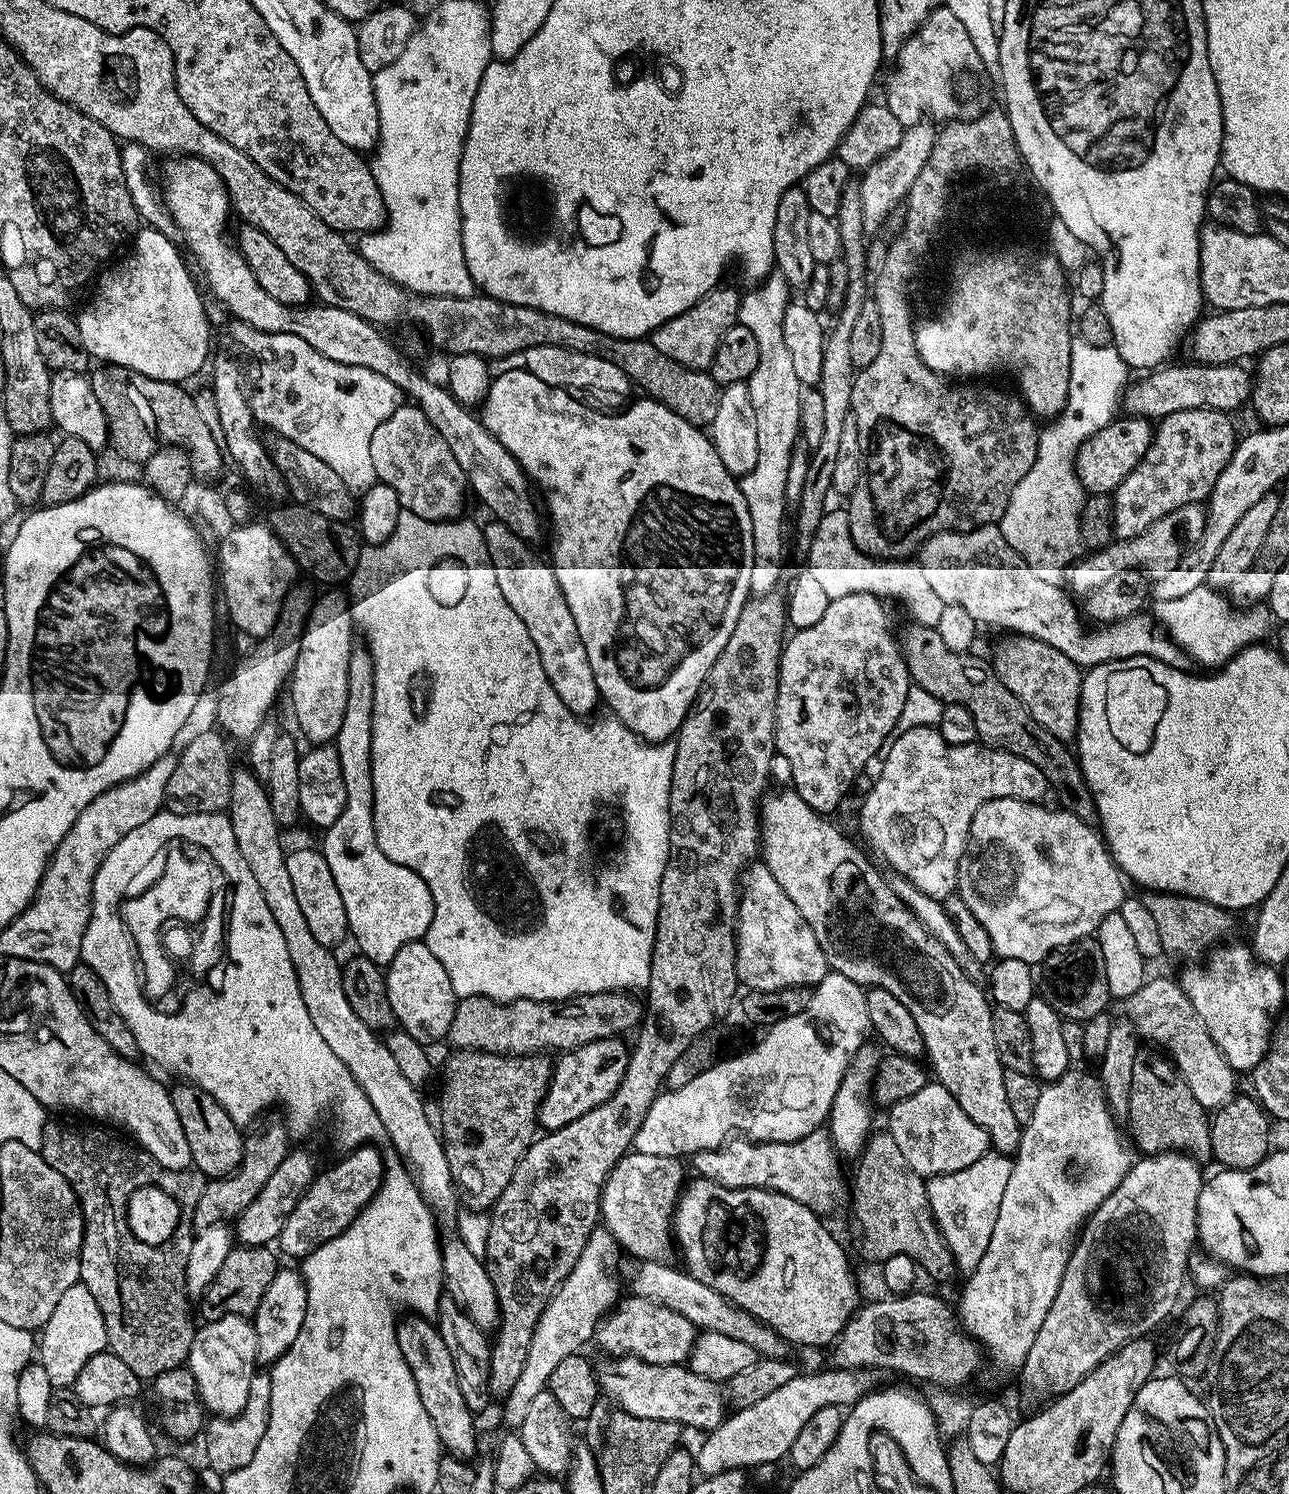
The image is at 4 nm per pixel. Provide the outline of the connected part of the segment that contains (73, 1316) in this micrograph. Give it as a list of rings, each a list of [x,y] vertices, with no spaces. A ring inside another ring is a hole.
[[[76,1281],[74,1286],[70,1286],[61,1295],[57,1308],[50,1314],[50,1319],[40,1330],[40,1335],[38,1362],[46,1371],[53,1389],[73,1387],[86,1362],[94,1354],[109,1347],[102,1310],[99,1309],[94,1294],[80,1281]]]

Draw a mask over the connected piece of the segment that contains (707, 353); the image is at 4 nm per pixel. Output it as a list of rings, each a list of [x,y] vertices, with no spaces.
[[[724,287],[712,288],[698,302],[694,302],[690,310],[678,314],[678,318],[670,318],[670,322],[662,322],[662,326],[655,328],[650,337],[654,350],[666,354],[666,358],[674,358],[674,362],[687,368],[699,372],[711,369],[714,354],[718,354],[718,346],[726,330],[730,330],[738,322],[741,293]]]

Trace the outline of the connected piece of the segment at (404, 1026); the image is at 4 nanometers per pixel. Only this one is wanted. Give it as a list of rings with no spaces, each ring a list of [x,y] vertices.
[[[423,940],[402,946],[402,950],[398,950],[398,954],[394,954],[392,961],[386,965],[384,981],[386,994],[390,994],[390,1010],[394,1010],[396,1024],[402,1031],[425,1046],[447,1037],[450,1022],[454,1022],[458,997],[450,986],[450,974],[446,974],[442,962],[434,958],[430,946],[426,946]]]

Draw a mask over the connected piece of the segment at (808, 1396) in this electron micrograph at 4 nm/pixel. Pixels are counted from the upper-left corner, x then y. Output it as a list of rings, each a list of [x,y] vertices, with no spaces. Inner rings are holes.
[[[833,1367],[831,1371],[816,1372],[813,1376],[798,1374],[793,1380],[786,1382],[786,1386],[774,1390],[774,1394],[766,1394],[766,1398],[754,1402],[754,1406],[737,1408],[731,1414],[725,1415],[718,1427],[711,1429],[705,1435],[708,1437],[701,1442],[700,1449],[695,1449],[694,1459],[699,1475],[701,1477],[713,1476],[735,1468],[755,1470],[762,1464],[776,1464],[780,1462],[780,1459],[784,1460],[789,1455],[791,1446],[797,1440],[799,1432],[802,1431],[802,1426],[806,1426],[806,1422],[810,1422],[810,1418],[814,1418],[814,1414],[818,1414],[818,1410],[822,1410],[822,1406],[834,1406],[835,1404],[851,1406],[860,1401],[863,1396],[867,1396],[881,1383],[881,1373],[874,1368]]]

